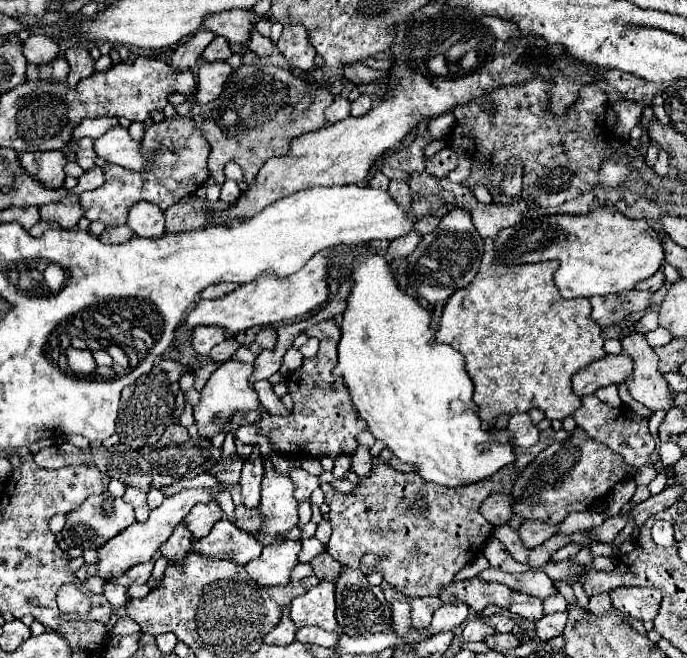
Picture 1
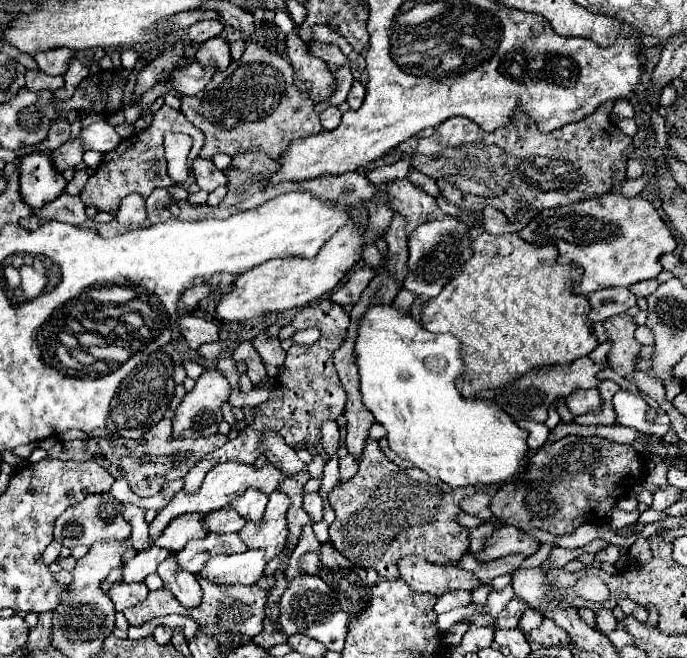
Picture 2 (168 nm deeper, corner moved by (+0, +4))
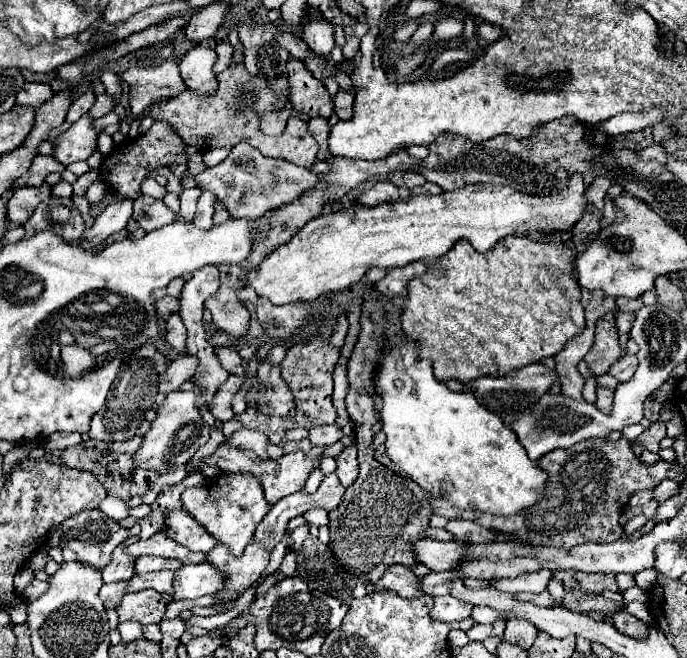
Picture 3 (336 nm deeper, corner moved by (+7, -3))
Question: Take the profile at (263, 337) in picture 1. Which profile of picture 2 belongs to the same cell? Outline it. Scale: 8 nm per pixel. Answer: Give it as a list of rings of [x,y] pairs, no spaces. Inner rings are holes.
[[[260,333],[252,343],[254,343],[258,355],[262,357],[262,361],[266,365],[274,365],[274,367],[282,367],[284,365],[286,351],[282,349],[282,345],[280,345],[280,341],[276,337],[268,337],[266,333]]]

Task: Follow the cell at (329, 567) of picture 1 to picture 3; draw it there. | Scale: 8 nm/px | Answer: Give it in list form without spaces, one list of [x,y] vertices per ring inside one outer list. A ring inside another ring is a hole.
[[[289,550],[289,552],[285,554],[279,572],[281,572],[283,576],[295,576],[295,572],[297,572],[297,556],[295,556],[295,552]]]

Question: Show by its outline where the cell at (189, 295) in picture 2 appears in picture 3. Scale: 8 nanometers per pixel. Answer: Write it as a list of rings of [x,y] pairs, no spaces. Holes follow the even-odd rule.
[[[165,296],[165,298],[161,298],[161,300],[157,300],[157,314],[163,318],[163,320],[167,320],[171,314],[177,314],[179,312],[179,298],[169,298],[169,296]]]

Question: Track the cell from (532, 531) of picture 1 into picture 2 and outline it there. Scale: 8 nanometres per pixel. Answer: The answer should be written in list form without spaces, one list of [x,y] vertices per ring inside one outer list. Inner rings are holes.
[[[502,525],[484,541],[484,547],[478,553],[470,551],[470,555],[474,555],[474,559],[478,561],[492,561],[498,557],[514,555],[514,553],[532,555],[536,553],[538,545],[540,545],[538,539],[526,535],[522,529],[512,525]]]

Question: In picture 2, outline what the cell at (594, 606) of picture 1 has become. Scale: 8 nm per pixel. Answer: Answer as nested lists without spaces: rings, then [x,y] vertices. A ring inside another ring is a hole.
[[[600,609],[598,611],[598,631],[600,633],[604,633],[604,635],[608,635],[610,631],[614,631],[616,629],[616,619],[614,619],[614,615],[612,615],[612,611],[610,609]]]

